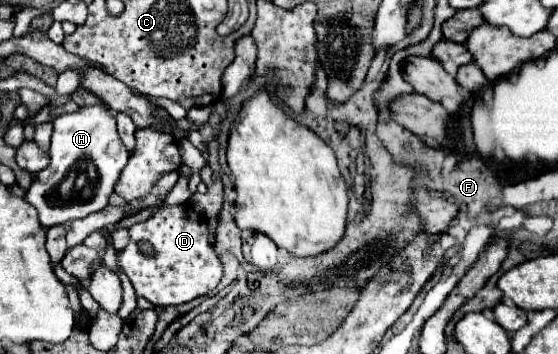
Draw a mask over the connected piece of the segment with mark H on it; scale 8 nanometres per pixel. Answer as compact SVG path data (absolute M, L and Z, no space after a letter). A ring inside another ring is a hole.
M92 104L80 106L76 112L62 114L54 120L52 146L48 152L52 162L46 170L34 174L34 182L26 192L26 202L38 210L44 228L86 218L108 204L108 196L114 192L114 184L128 162L114 116L108 106Z

